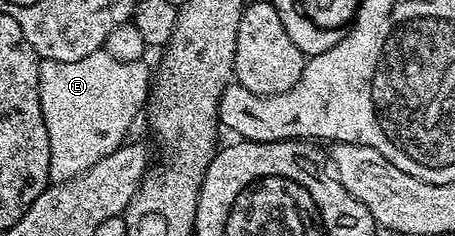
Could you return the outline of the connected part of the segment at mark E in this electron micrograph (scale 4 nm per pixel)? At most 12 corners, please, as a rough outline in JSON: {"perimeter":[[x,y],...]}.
{"perimeter":[[146,59],[39,61],[51,184],[128,139]]}

